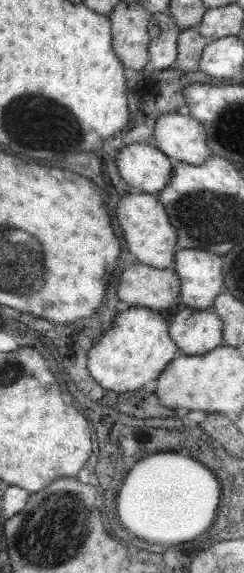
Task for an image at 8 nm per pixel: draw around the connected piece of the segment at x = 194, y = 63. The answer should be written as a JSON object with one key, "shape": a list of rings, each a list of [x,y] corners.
{"shape":[[[195,28],[183,29],[177,35],[177,54],[173,66],[181,72],[197,70],[199,59],[209,40]]]}

